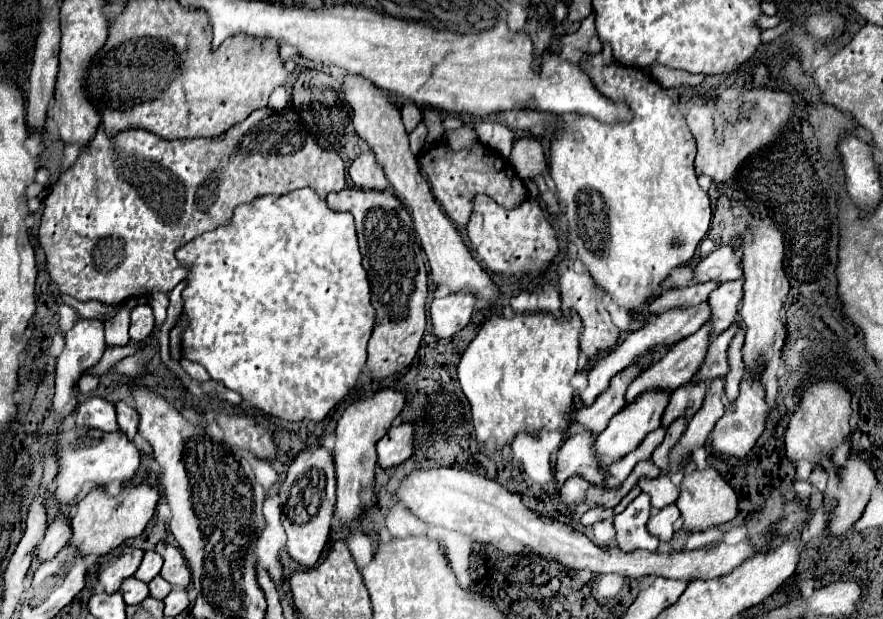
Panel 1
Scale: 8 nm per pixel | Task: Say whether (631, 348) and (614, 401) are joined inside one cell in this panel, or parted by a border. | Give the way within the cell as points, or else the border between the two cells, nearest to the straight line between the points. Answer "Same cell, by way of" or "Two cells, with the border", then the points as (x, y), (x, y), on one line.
Two cells, with the border (581, 405), (593, 404), (598, 395), (601, 395), (608, 388), (614, 375), (621, 373), (635, 362), (640, 362)

